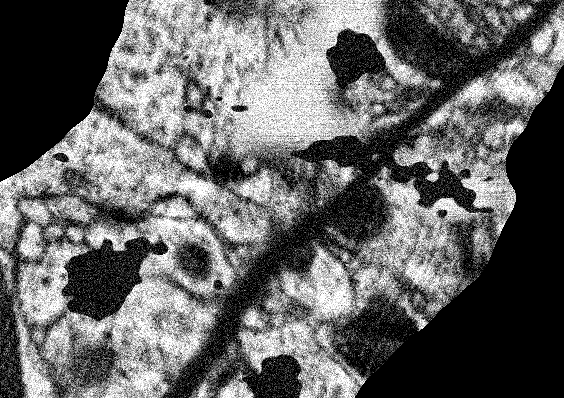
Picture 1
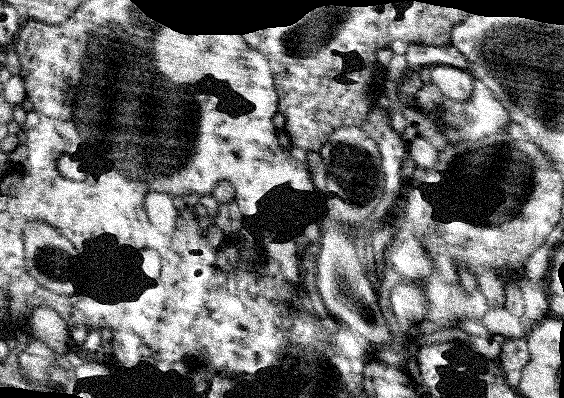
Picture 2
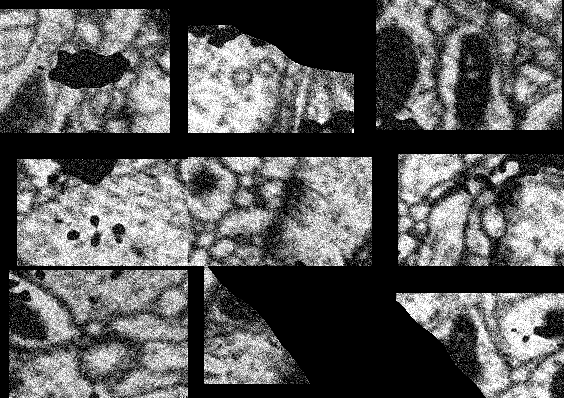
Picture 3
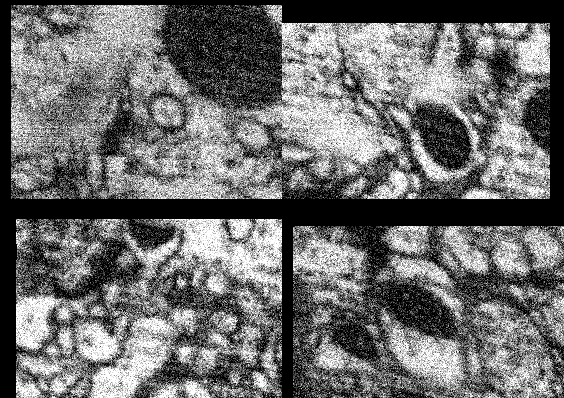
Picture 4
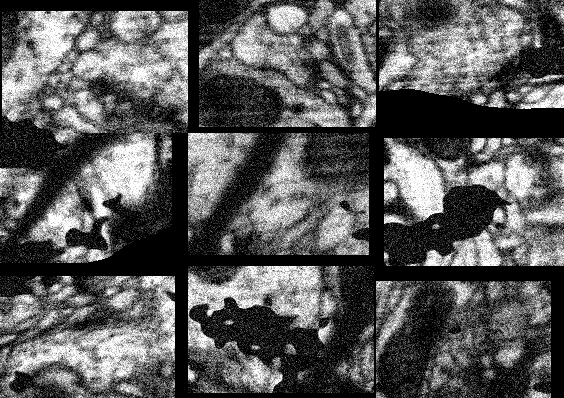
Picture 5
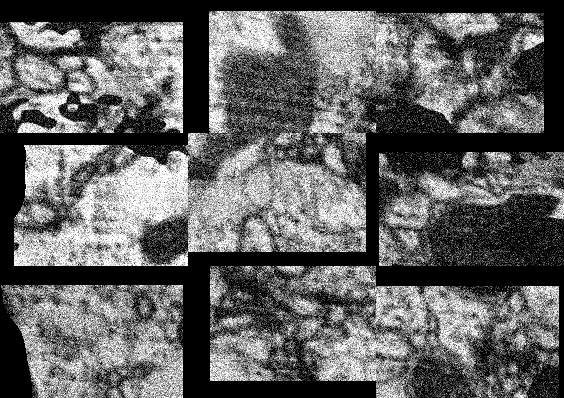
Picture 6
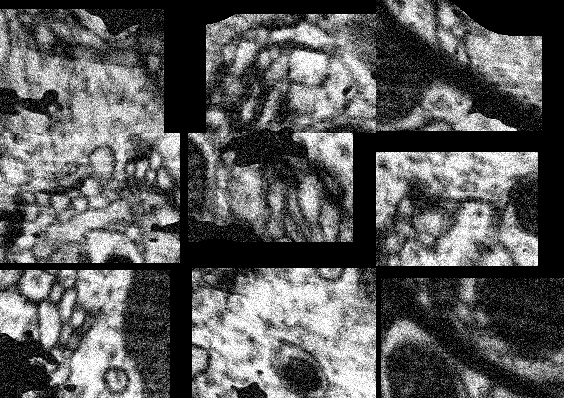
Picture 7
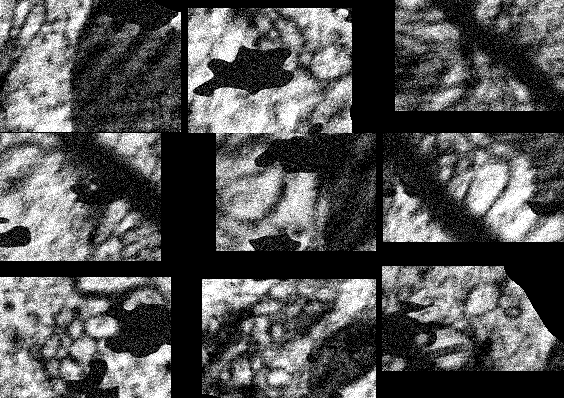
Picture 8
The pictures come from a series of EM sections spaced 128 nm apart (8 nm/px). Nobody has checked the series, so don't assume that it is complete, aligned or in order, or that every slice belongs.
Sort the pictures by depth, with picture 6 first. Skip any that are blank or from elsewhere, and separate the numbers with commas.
6, 8, 7, 2, 4, 5, 1, 3

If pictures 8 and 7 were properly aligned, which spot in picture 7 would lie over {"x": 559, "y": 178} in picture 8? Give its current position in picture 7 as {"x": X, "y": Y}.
{"x": 345, "y": 320}

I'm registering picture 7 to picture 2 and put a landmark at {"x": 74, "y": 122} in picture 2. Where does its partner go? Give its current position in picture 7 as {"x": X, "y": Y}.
{"x": 115, "y": 333}

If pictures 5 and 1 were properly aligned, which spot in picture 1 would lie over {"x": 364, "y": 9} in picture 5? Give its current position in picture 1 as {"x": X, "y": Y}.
{"x": 51, "y": 182}

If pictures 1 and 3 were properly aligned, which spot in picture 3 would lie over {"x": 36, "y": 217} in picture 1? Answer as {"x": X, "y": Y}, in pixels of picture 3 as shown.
{"x": 259, "y": 162}

